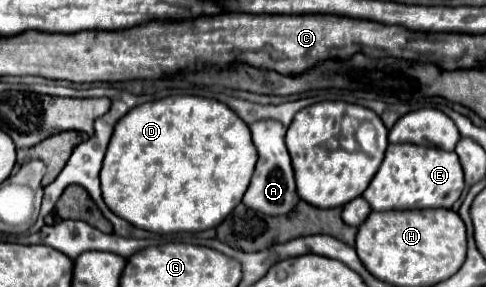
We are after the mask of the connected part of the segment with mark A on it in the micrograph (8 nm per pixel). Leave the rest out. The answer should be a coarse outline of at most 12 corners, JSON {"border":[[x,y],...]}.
{"border":[[255,121],[249,209],[285,215],[299,201],[287,127]]}

